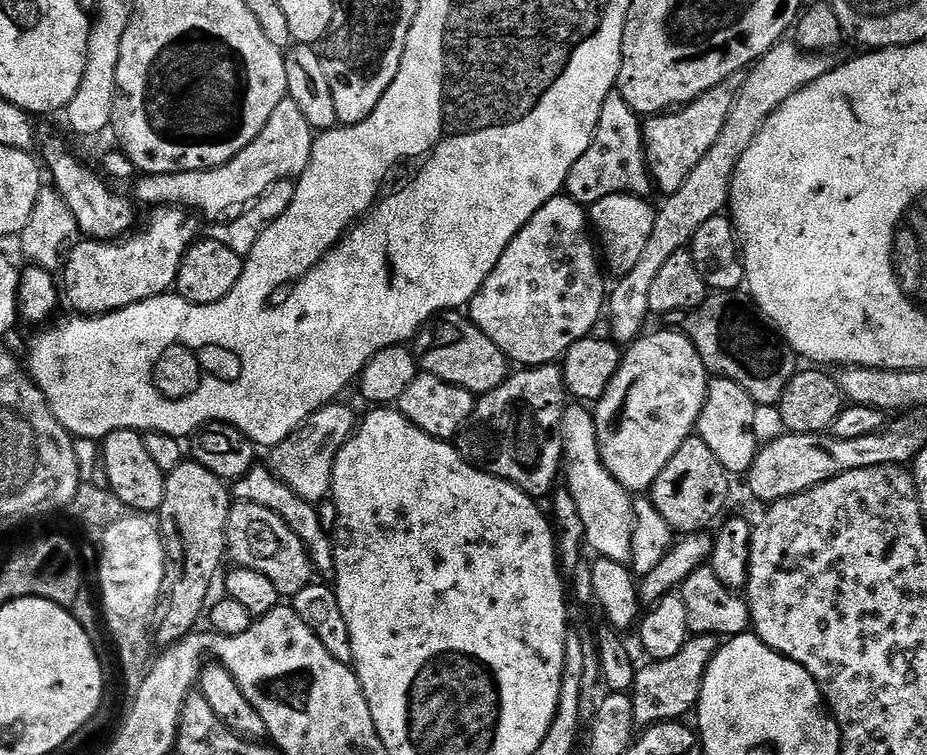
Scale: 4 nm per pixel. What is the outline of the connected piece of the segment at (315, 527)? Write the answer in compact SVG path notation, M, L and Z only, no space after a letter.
M253 466L242 479L235 481L231 485L230 491L233 501L241 504L262 506L266 510L278 514L282 518L282 522L286 522L286 526L304 544L304 549L308 552L308 559L312 561L313 569L317 573L331 573L334 568L334 561L332 559L334 544L330 539L329 533L324 532L322 524L319 522L317 509L309 501L302 499L298 494L294 494L294 490L290 490L288 486L281 483L269 467L260 467Z

